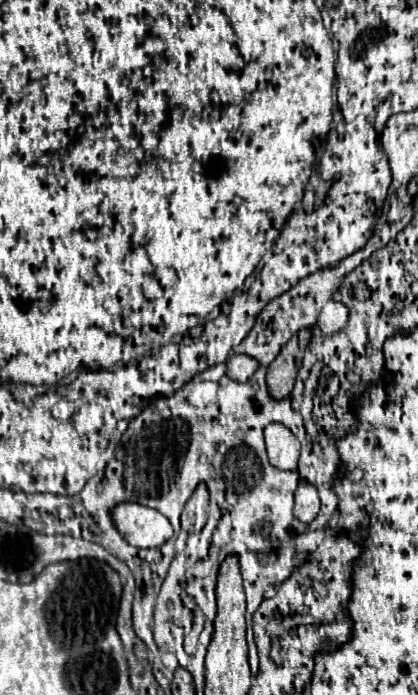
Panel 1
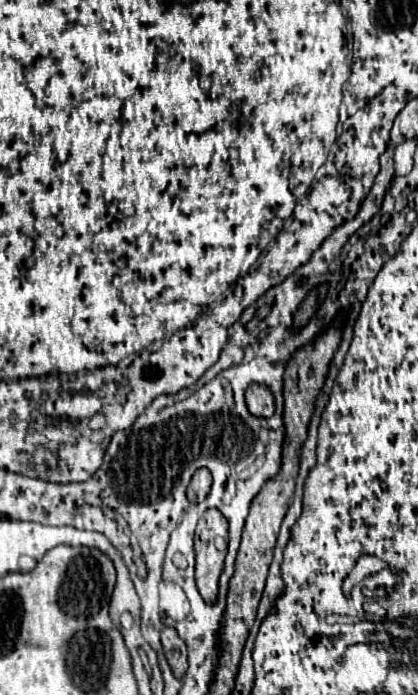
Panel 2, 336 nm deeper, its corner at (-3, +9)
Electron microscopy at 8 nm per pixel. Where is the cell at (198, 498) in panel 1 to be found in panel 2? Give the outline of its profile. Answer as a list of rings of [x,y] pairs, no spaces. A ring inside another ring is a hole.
[[[199,468],[187,486],[189,502],[203,502],[209,488],[211,488],[211,472],[207,468]]]

